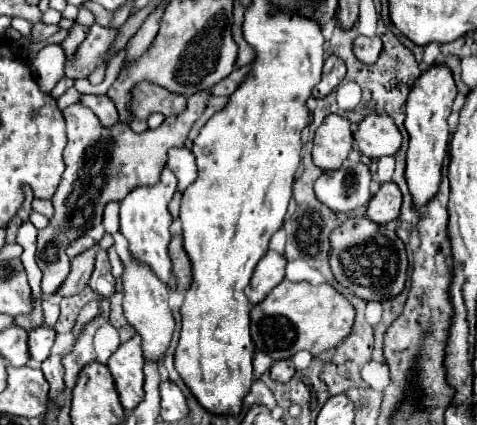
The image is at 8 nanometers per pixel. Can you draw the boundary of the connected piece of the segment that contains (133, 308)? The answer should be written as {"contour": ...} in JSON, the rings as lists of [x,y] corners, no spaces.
{"contour":[[[130,252],[122,264],[124,264],[124,274],[122,274],[124,316],[142,338],[144,360],[160,362],[168,344],[170,344],[172,332],[174,332],[174,318],[172,318],[170,308],[168,308],[168,292],[170,290],[160,278],[156,278],[156,274],[146,264],[140,264]]]}

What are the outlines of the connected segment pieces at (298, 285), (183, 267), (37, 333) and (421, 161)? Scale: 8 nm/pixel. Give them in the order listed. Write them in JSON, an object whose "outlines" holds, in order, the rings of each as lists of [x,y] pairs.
{"outlines":[[[[282,280],[262,302],[252,306],[250,322],[256,350],[268,354],[272,360],[292,358],[298,350],[308,350],[312,356],[318,356],[336,348],[352,332],[354,308],[330,284],[312,286],[310,282]]],[[[174,220],[170,226],[170,246],[168,246],[168,254],[172,260],[172,272],[176,276],[176,290],[184,290],[190,284],[190,262],[188,256],[184,254],[182,248],[182,238],[180,238],[180,222]]],[[[40,326],[30,330],[28,334],[28,352],[30,352],[30,362],[34,366],[42,364],[50,356],[50,348],[54,344],[56,332],[48,326]]],[[[432,66],[432,70],[424,72],[416,80],[416,86],[412,88],[412,94],[408,96],[406,120],[404,120],[404,126],[410,134],[408,152],[406,152],[406,182],[410,188],[416,212],[422,212],[422,208],[426,208],[426,204],[438,194],[440,180],[442,180],[442,164],[446,158],[448,136],[450,136],[446,118],[452,112],[456,94],[458,92],[456,92],[450,70],[444,66]]]]}

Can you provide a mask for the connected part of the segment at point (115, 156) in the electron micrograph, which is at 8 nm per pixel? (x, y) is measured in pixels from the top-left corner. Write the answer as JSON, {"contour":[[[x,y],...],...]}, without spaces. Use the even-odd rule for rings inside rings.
{"contour":[[[198,92],[188,98],[186,110],[178,116],[170,116],[156,130],[146,130],[136,134],[128,124],[116,124],[112,128],[102,128],[96,114],[84,104],[76,102],[64,110],[68,142],[64,148],[64,176],[52,198],[54,216],[50,226],[38,232],[38,252],[36,262],[42,270],[42,290],[44,296],[52,296],[64,284],[70,268],[66,246],[72,238],[84,234],[96,220],[102,220],[106,202],[112,198],[124,198],[132,188],[140,184],[156,184],[160,170],[166,164],[166,152],[172,146],[184,146],[192,124],[202,116],[210,92]],[[54,252],[54,254],[50,254]],[[58,252],[58,258],[56,258]]]}

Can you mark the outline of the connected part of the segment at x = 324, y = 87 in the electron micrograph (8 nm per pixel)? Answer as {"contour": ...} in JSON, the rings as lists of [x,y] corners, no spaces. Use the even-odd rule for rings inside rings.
{"contour":[[[328,56],[324,62],[324,72],[322,72],[322,80],[314,86],[312,96],[314,98],[324,98],[326,94],[330,94],[342,80],[346,74],[346,64],[342,58],[338,56]]]}

